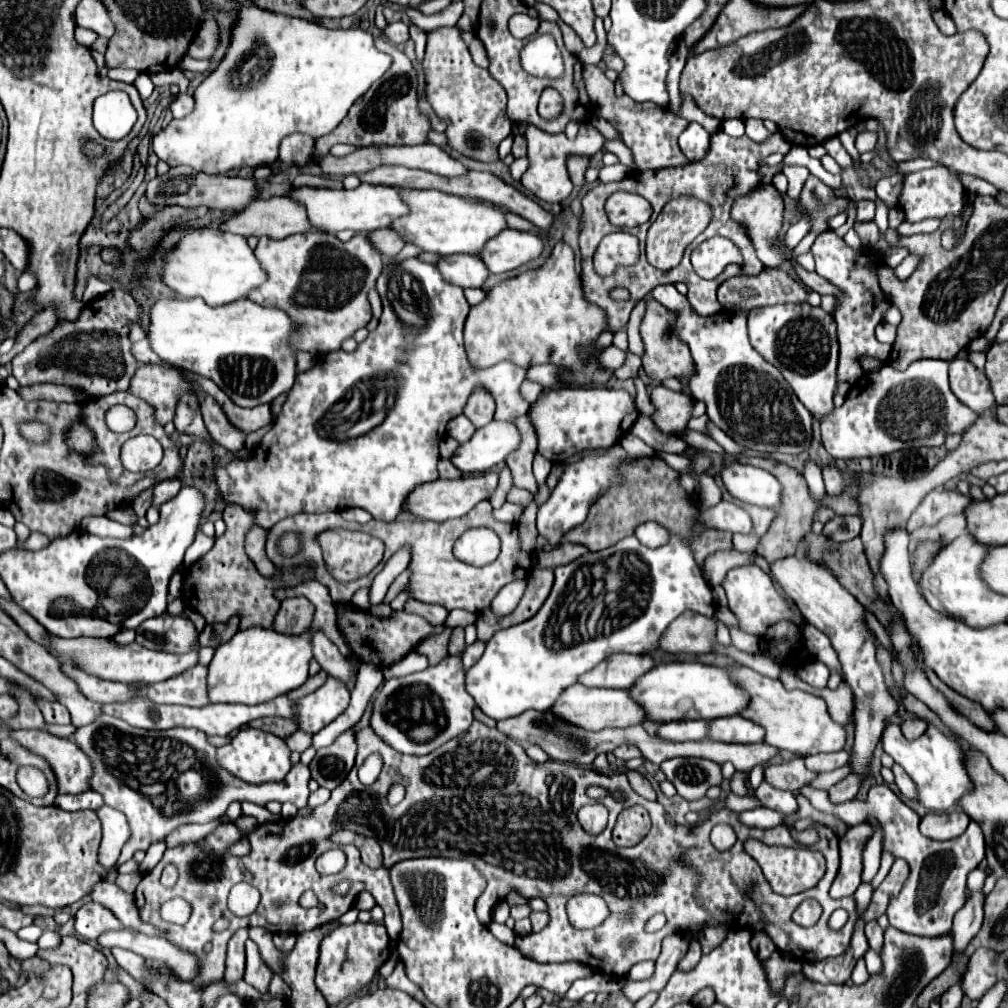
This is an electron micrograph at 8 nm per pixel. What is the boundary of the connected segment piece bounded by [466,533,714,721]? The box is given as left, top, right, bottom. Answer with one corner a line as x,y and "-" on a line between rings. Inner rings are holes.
670,533
668,545
660,549
648,549
632,535
620,540
610,549
586,553
580,559
564,567
558,567
554,573
556,573
554,587
548,599
544,601
544,605
540,607
540,611
524,623
498,631
488,641
480,661
466,671
466,691
474,697
476,705
496,721
520,715
528,709
536,709
536,711
550,709
550,705
554,705
556,695
562,689
574,685
580,673
586,673
588,669
604,661
604,657
610,657
618,651
646,653
650,649
656,649
660,635
686,609
702,613
706,617
714,615
714,599
710,585
702,579
698,571
694,555
688,549
688,539
674,533
-
582,605
604,605
592,629
588,629
586,623
580,625

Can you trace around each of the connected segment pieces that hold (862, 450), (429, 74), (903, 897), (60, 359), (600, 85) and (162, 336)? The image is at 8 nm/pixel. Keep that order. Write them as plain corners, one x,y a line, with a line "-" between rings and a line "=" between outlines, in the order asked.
920,359
912,363
906,371
896,371
890,365
884,365
878,371
864,373
846,395
844,405
834,409
834,413
822,421
822,443
834,459
890,455
898,449
908,449
908,447
922,447
922,445
940,447
944,445
948,433
964,435
964,431
970,429
976,419
978,415
972,409
968,409
964,403
960,403
956,395
950,391
948,361
=
442,27
428,33
422,67
426,73
426,99
446,123
444,133
448,145
460,155
476,161
498,161
498,145
512,133
512,121
506,117
506,91
490,77
488,69
474,65
458,27
=
874,785
868,791
865,801
855,798
842,805
830,803
828,793
820,789
802,787
800,793
808,797
816,809
836,815
848,825
864,823
866,814
876,817
878,823
882,825
882,851
892,853
894,857
900,857
910,865
910,877
906,879
898,897
894,897
888,905
886,915
890,925
894,925
904,933
924,935
924,937
938,937
952,929
954,913
966,903
966,895
964,895
966,875
972,869
976,869
984,859
984,835
976,821
970,821
968,829
956,839
934,841
920,833
918,813
914,813
906,803
902,803
900,797
888,785
=
112,289
110,293
88,303
78,321
60,323
48,335
34,339
20,355
12,359
12,375
20,385
56,383
84,389
90,397
128,391
132,373
138,363
130,353
128,323
138,321
138,305
128,291
=
596,65
584,67
584,83
586,83
586,91
592,101
592,111
598,117
604,117
608,123
612,123
618,131
622,131
622,139
632,149
634,161
640,171
682,167
682,165
690,163
678,147
678,135
682,133
684,119
676,117
670,109
660,109
652,103
638,103
638,101
630,99
628,95
616,97
614,83
608,81
606,75
602,71
598,71
=
160,299
150,307
148,341
152,351
174,367
198,373
212,379
236,405
256,407
274,401
280,393
290,391
296,377
296,353
288,347
292,337
290,317
274,307
260,307
248,299
238,299
228,305
210,307
206,301
196,299

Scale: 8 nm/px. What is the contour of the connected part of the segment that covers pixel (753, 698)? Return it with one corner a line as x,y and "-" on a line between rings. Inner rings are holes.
728,665
726,671
728,671
730,681
750,695
750,701
748,701
746,709
742,709
740,715
754,721
756,725
760,725
766,731
764,743
774,745
782,751
802,755
802,757
840,751
844,747
846,731
842,725
838,725
830,719
822,697
804,693
798,689
786,691
784,685
780,683
780,679
764,677
744,665

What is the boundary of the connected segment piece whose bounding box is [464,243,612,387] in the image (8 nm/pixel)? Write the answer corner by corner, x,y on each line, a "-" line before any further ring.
558,243
542,267
524,271
522,275
510,277
488,289
484,301
474,305
466,317
464,347
474,367
492,367
500,361
510,361
516,367
530,369
532,365
552,363
560,369
560,383
564,385
604,385
610,381
612,371
600,365
600,351
588,361
580,357
580,349
590,349
604,331
610,331
604,309
586,301
580,277
574,269
574,253
566,243

